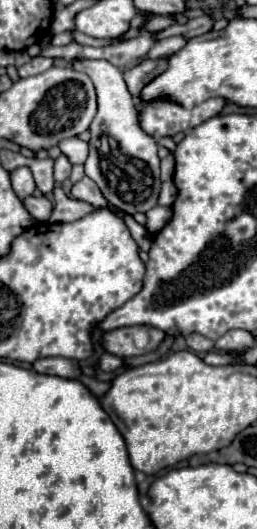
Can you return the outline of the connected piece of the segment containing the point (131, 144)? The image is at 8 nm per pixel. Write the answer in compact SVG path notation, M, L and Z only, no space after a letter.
M75 60L69 66L85 72L93 80L99 102L99 110L91 122L91 142L85 174L95 180L109 204L129 214L147 212L157 204L161 180L155 138L145 134L139 126L139 100L129 94L121 70L107 60Z

